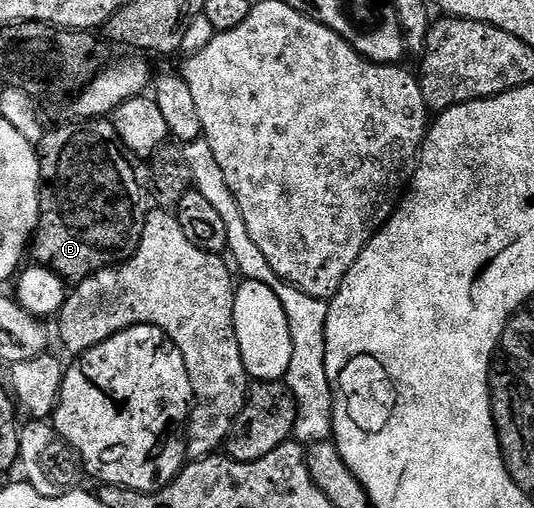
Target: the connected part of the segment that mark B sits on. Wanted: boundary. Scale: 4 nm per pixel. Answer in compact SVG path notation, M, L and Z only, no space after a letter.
M68 120L65 126L56 126L47 131L44 139L38 144L38 153L40 156L40 219L36 225L36 232L32 235L30 243L30 254L34 257L35 265L45 266L47 270L52 270L63 278L65 283L75 284L86 280L91 274L97 274L99 270L111 267L113 264L119 264L128 261L132 253L138 248L144 221L150 209L150 177L149 167L144 166L143 161L137 160L128 153L128 149L120 143L120 137L111 121L108 120Z

